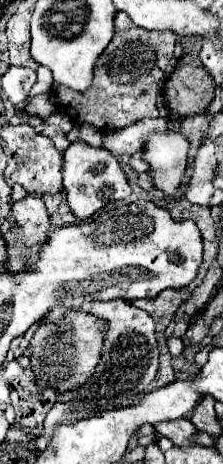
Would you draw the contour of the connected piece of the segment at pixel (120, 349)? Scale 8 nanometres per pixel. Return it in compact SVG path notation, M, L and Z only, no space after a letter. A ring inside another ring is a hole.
M114 299L114 301L94 301L90 313L108 323L108 329L104 331L104 347L100 363L84 385L72 389L74 393L72 401L54 403L54 407L50 409L44 421L44 435L38 439L38 447L44 447L48 443L50 431L54 431L56 425L76 423L94 413L128 405L136 395L144 393L156 377L158 343L154 335L154 319L146 311L136 309L130 301Z

